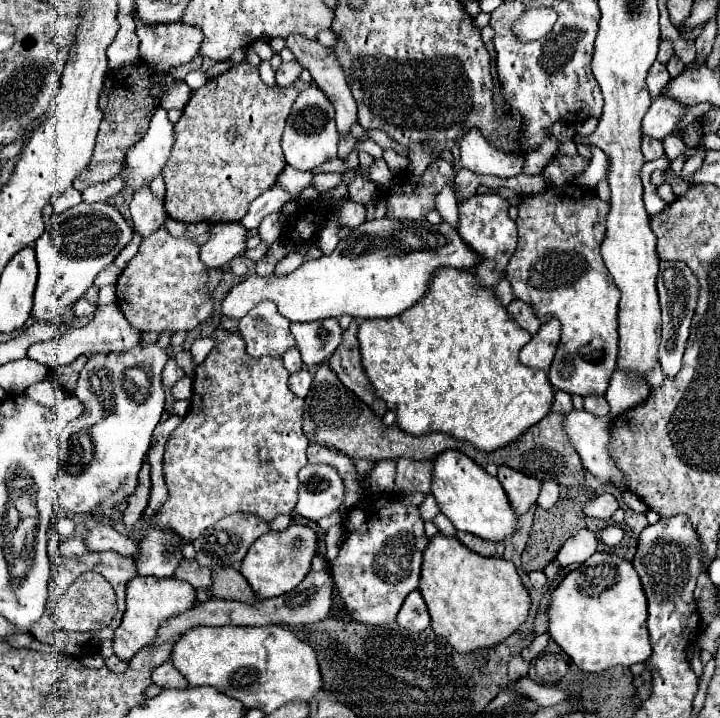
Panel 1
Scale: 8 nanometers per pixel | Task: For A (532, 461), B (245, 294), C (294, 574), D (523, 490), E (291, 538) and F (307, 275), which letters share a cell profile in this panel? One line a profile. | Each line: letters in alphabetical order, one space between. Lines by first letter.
A
B F
C E
D

